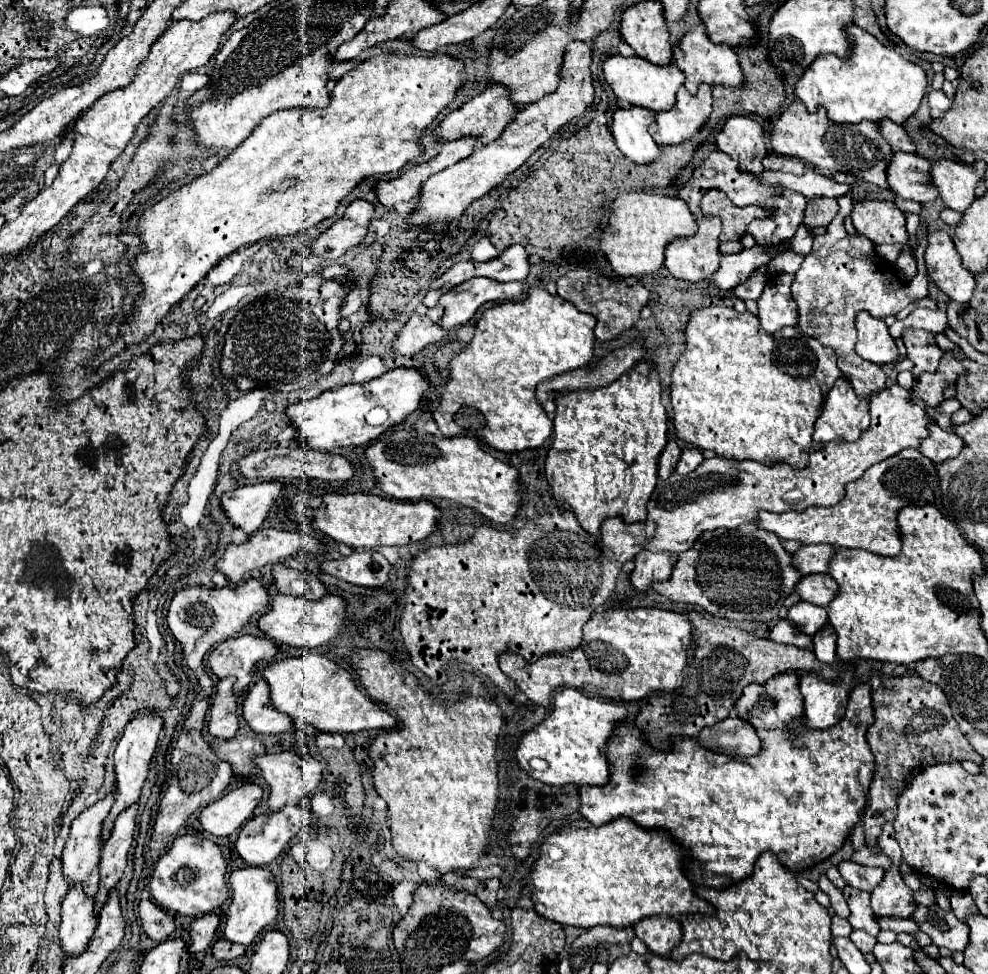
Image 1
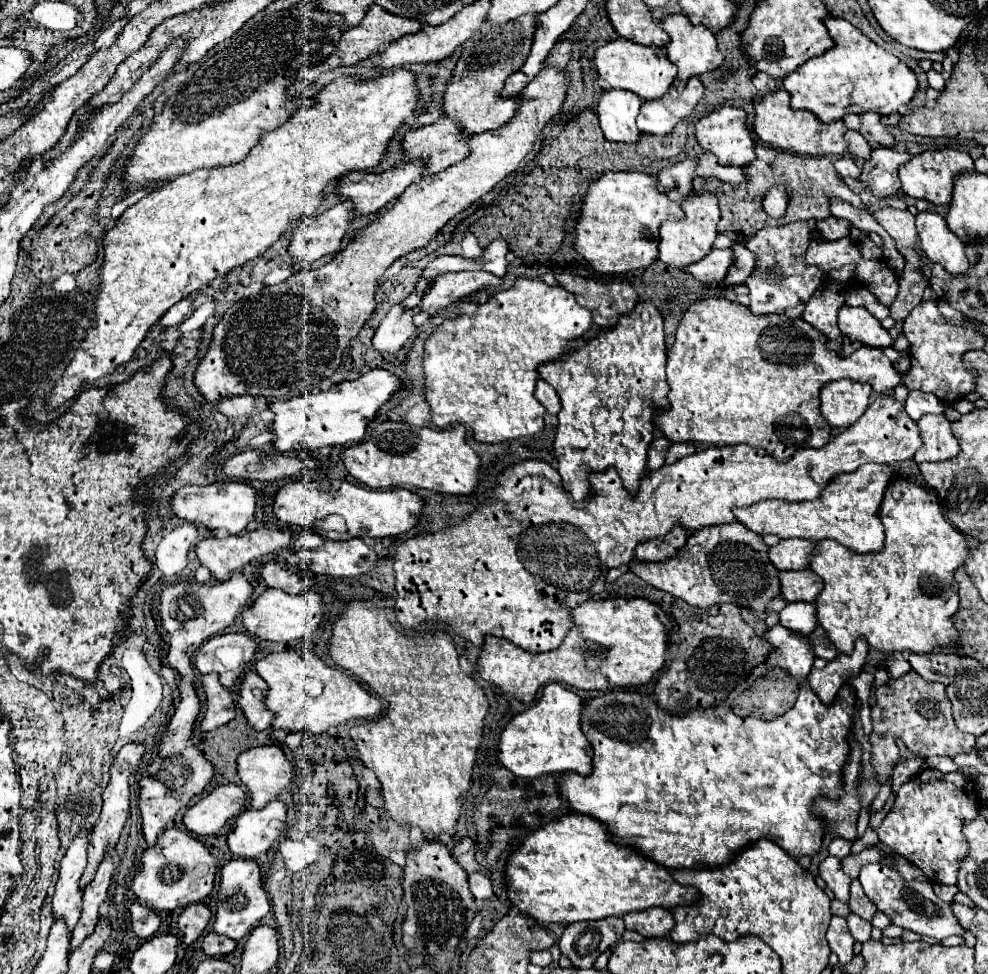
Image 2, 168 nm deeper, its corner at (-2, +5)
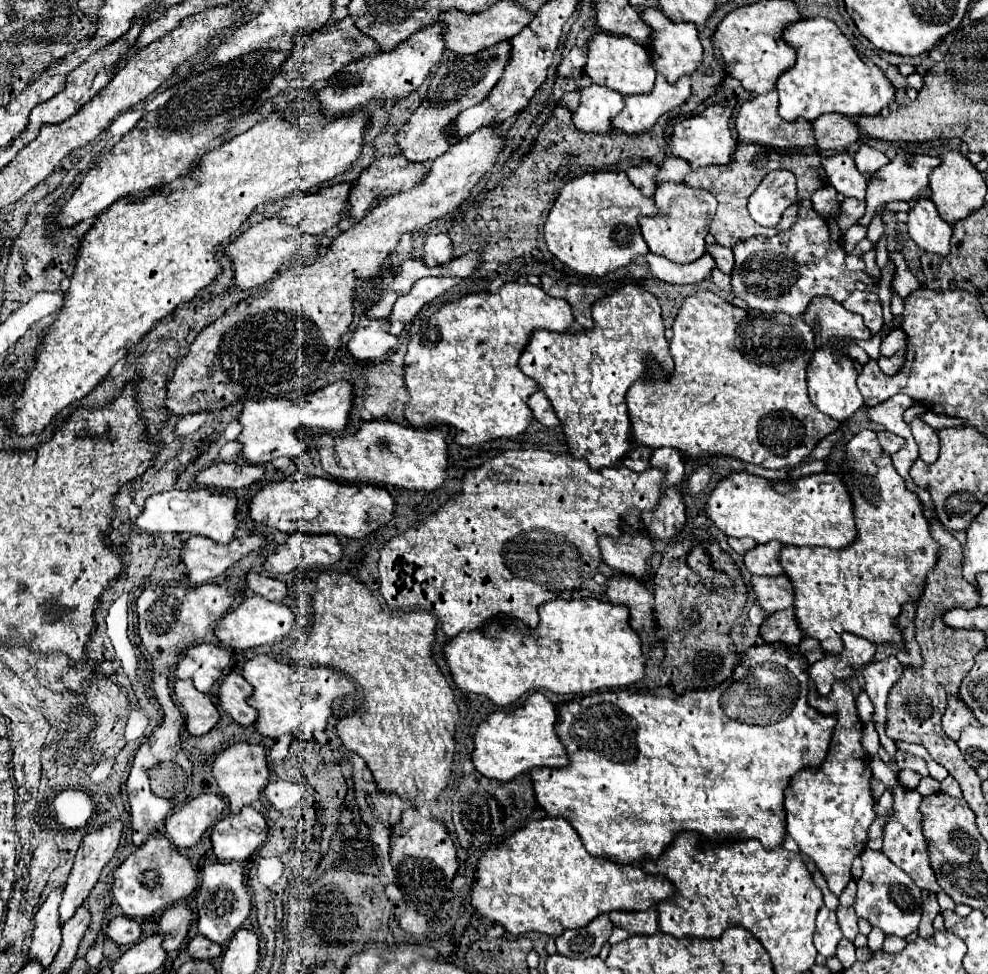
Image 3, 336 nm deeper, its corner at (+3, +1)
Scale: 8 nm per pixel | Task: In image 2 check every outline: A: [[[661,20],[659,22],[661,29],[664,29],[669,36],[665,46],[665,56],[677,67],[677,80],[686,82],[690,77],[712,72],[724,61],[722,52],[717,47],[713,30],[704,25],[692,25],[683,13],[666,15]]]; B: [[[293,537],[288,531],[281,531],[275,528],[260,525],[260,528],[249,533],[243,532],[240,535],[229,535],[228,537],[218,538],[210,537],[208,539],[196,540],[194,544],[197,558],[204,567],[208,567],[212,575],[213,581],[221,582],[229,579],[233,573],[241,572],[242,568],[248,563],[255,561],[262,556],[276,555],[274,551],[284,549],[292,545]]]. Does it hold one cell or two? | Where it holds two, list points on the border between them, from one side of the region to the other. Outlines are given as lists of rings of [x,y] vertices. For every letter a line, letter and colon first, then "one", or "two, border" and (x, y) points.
A: one
B: one

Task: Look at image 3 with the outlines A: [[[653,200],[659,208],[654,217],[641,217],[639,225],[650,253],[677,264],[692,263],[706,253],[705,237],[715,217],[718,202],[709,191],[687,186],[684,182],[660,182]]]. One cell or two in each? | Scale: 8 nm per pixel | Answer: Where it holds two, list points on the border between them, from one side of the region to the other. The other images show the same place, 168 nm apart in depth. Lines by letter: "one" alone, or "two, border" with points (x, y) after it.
A: one

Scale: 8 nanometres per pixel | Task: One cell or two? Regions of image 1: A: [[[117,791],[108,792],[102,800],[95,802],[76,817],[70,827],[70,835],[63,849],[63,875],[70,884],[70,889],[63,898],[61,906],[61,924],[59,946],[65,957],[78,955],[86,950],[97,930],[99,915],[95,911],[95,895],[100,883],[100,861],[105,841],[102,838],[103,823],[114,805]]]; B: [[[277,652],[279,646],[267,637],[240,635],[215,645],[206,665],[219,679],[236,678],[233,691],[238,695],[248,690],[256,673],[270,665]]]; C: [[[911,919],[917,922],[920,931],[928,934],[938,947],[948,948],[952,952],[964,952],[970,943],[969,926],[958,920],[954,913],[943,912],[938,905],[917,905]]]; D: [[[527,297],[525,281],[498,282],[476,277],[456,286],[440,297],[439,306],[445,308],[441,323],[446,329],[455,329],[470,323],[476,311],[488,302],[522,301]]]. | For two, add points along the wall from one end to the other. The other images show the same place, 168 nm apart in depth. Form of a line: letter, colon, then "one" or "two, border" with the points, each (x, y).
A: two, border (70, 885), (80, 883), (88, 894), (94, 896)
B: one
C: one
D: one

